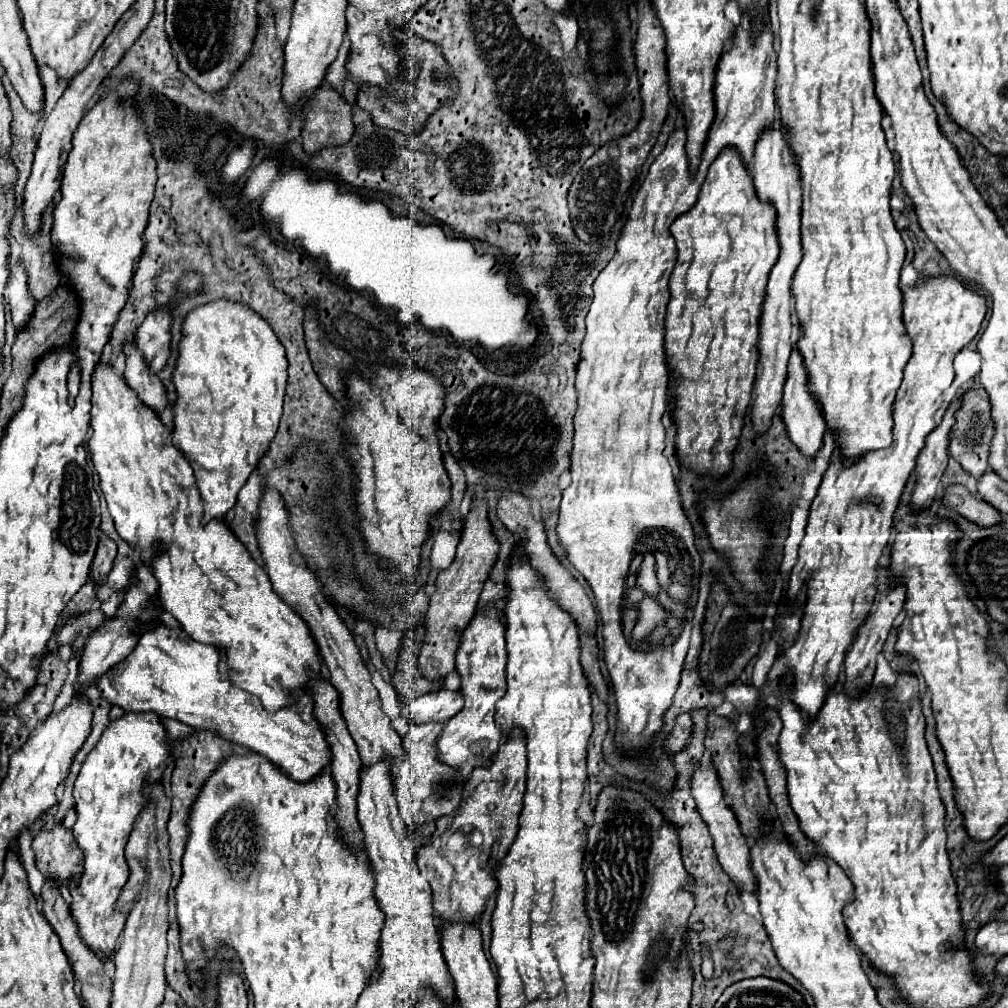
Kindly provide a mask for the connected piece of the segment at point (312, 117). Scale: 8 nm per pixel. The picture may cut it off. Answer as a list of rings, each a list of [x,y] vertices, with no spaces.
[[[325,86],[315,92],[307,104],[305,124],[301,130],[303,148],[309,156],[329,146],[343,146],[353,134],[351,106]]]

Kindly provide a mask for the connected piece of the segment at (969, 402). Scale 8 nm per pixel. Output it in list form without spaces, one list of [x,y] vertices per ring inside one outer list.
[[[969,390],[967,394],[963,394],[963,406],[957,412],[957,424],[953,426],[953,432],[951,432],[949,452],[961,464],[961,468],[965,472],[969,472],[975,480],[979,480],[987,470],[991,438],[993,438],[993,420],[991,420],[987,392],[985,390]]]

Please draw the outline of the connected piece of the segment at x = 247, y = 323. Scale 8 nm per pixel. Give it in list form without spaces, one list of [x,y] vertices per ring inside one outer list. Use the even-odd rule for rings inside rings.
[[[215,300],[213,304],[205,304],[195,308],[183,322],[183,340],[179,344],[179,364],[173,372],[173,382],[179,394],[179,400],[175,402],[173,414],[175,414],[175,426],[173,426],[173,442],[175,448],[179,448],[183,452],[183,456],[189,460],[195,478],[197,478],[197,488],[201,494],[201,502],[203,502],[203,520],[209,522],[213,518],[225,518],[227,512],[235,506],[237,500],[237,492],[243,488],[243,484],[247,482],[249,474],[257,468],[259,460],[265,456],[265,452],[269,450],[275,432],[279,428],[279,420],[283,414],[283,394],[285,394],[285,384],[287,384],[287,358],[285,358],[285,350],[281,348],[281,342],[277,340],[277,336],[273,336],[273,330],[269,328],[269,324],[265,324],[265,320],[259,320],[259,316],[255,312],[249,312],[249,308],[245,308],[243,304],[233,304],[233,302],[225,302],[225,300]]]

